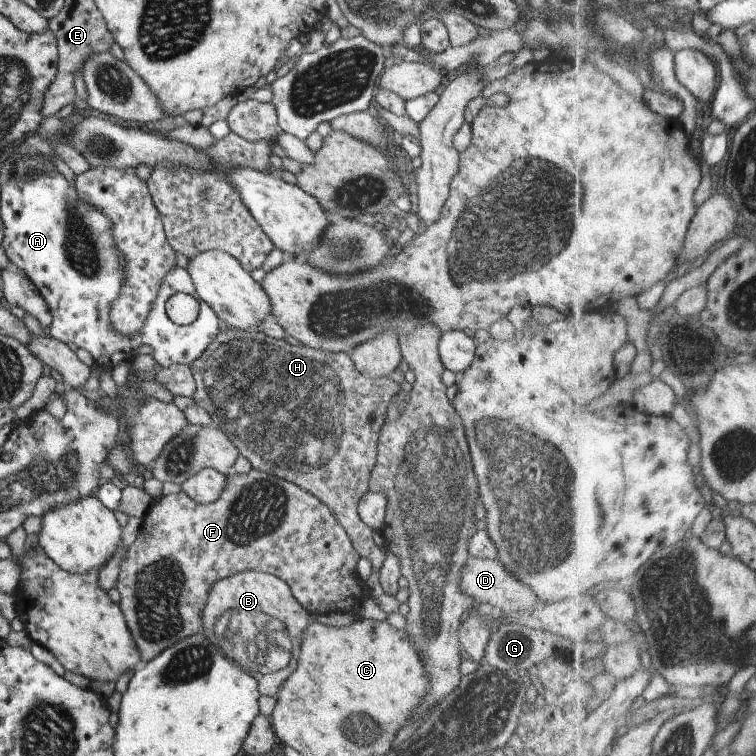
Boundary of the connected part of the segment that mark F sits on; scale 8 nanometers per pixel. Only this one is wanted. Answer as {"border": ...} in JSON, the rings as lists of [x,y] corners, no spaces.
{"border":[[[252,468],[239,475],[227,474],[219,498],[211,504],[199,505],[183,491],[161,494],[153,500],[141,519],[135,540],[119,563],[114,588],[119,592],[119,610],[127,630],[139,651],[141,663],[145,663],[175,641],[199,633],[203,628],[201,611],[207,604],[211,586],[245,570],[273,574],[285,580],[299,606],[314,617],[329,612],[354,611],[367,591],[355,573],[359,557],[345,529],[313,494]]]}

